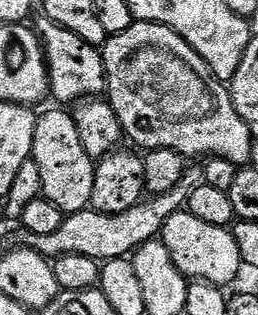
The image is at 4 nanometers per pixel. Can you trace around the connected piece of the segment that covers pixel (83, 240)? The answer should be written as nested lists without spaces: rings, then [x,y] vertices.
[[[185,169],[184,175],[174,188],[170,188],[165,194],[141,200],[138,204],[134,204],[134,208],[126,212],[99,214],[98,211],[89,208],[77,214],[69,214],[65,217],[62,228],[58,228],[58,232],[50,232],[50,236],[34,236],[21,229],[18,234],[19,245],[26,250],[36,250],[42,257],[49,260],[61,258],[63,254],[88,256],[101,264],[115,258],[127,258],[135,254],[136,249],[142,244],[159,239],[166,220],[170,220],[170,216],[174,216],[187,207],[190,192],[194,192],[194,188],[202,185],[203,180],[203,169]]]

